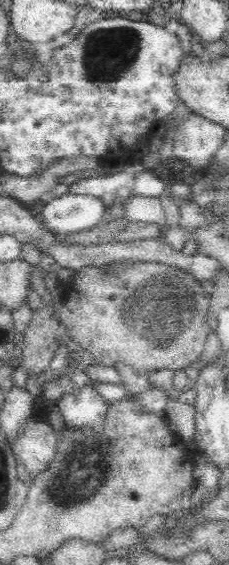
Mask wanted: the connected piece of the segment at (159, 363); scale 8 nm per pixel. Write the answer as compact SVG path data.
M121 262L118 267L120 272L116 276L107 276L101 268L91 266L78 271L77 279L70 287L75 291L75 301L62 298L61 318L65 321L64 325L54 320L52 307L40 305L36 309L25 329L22 355L18 358L19 366L23 365L25 372L41 374L48 367L53 353L60 346L56 340L58 334L68 335L80 350L89 351L98 364L114 367L116 362L122 362L137 374L147 375L164 369L184 370L201 355L209 334L205 323L209 307L207 300L211 296L203 292L203 284L193 275L167 264Z

